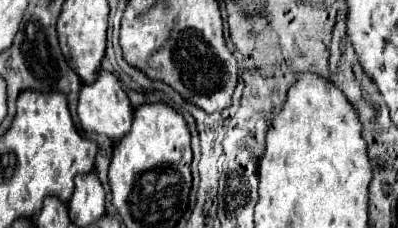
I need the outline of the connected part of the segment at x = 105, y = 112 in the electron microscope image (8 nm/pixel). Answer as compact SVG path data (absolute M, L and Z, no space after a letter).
M98 72L98 78L94 84L84 84L80 90L80 102L78 102L78 116L80 116L80 126L86 132L98 132L104 134L112 140L120 140L126 132L130 132L132 118L134 118L134 108L128 102L126 92L120 88L120 82L116 80L114 74L110 72Z

